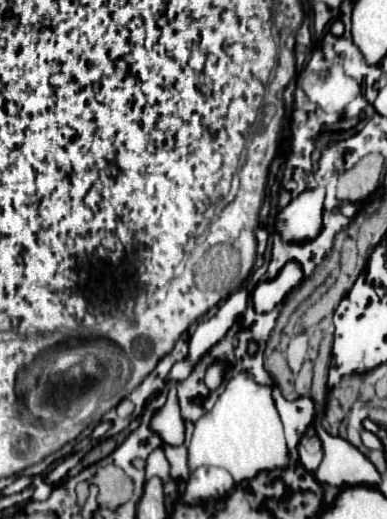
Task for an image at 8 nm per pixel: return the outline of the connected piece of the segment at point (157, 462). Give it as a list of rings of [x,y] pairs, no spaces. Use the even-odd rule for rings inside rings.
[[[162,449],[152,451],[150,457],[148,457],[148,461],[146,461],[146,479],[154,477],[154,475],[162,477],[164,481],[168,481],[168,475],[170,475],[170,465],[168,465]]]

